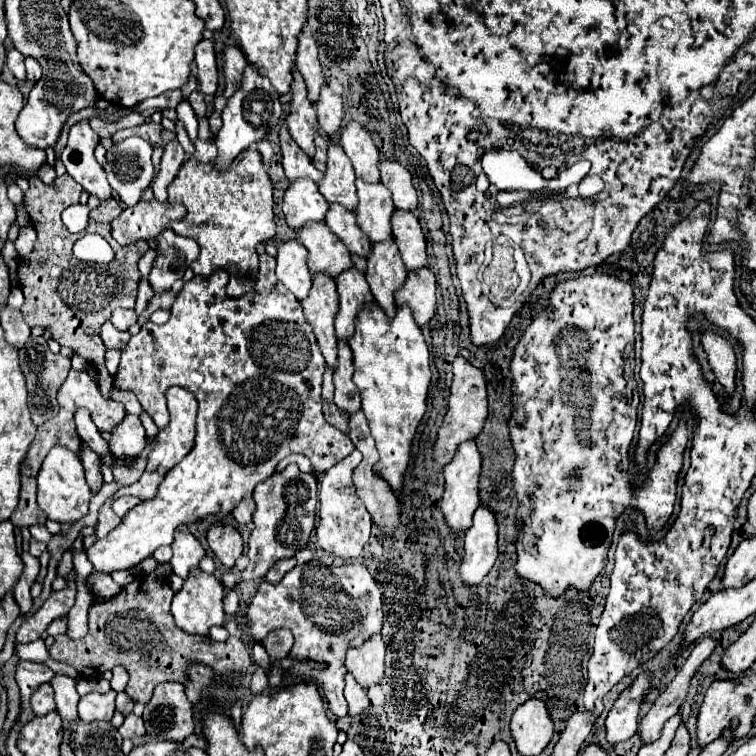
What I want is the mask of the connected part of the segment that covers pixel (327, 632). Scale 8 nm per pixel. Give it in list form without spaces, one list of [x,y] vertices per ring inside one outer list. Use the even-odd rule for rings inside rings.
[[[309,561],[305,565],[297,565],[293,571],[289,571],[283,577],[281,583],[271,585],[271,583],[263,581],[259,585],[253,601],[247,607],[247,617],[251,621],[251,631],[257,641],[263,641],[275,629],[281,629],[281,627],[291,629],[295,643],[289,651],[289,657],[293,659],[289,673],[315,681],[323,689],[329,711],[335,717],[345,717],[347,715],[347,701],[343,697],[343,685],[345,685],[345,675],[347,675],[345,653],[347,653],[347,649],[361,647],[367,639],[381,633],[383,617],[385,617],[379,585],[375,583],[375,579],[367,571],[367,567],[361,563],[333,565],[333,563],[325,563],[325,561]],[[311,663],[323,663],[325,669],[317,669]]]

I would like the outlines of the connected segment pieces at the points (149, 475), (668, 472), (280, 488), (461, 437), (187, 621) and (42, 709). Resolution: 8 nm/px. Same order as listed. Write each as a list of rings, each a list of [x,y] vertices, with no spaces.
[[[171,387],[167,391],[167,407],[171,413],[171,423],[167,429],[161,429],[157,435],[157,447],[149,453],[149,465],[145,467],[145,473],[141,475],[141,479],[165,479],[167,471],[173,469],[179,461],[183,461],[183,457],[187,457],[187,453],[193,449],[195,445],[195,435],[197,435],[197,401],[195,397],[181,389],[181,387]]]
[[[603,273],[567,279],[557,285],[558,282],[554,276],[547,277],[530,295],[545,293],[543,305],[548,305],[548,297],[555,288],[551,293],[549,311],[541,313],[527,327],[515,347],[511,361],[515,411],[509,421],[511,441],[517,453],[511,479],[519,499],[517,519],[521,521],[521,535],[517,541],[517,573],[523,579],[539,583],[553,597],[561,595],[569,587],[589,591],[589,585],[607,563],[615,517],[619,517],[627,505],[643,512],[649,531],[657,531],[667,523],[673,513],[677,473],[687,445],[687,429],[681,421],[677,431],[663,441],[659,449],[659,465],[651,469],[649,481],[637,493],[631,491],[627,461],[640,404],[633,379],[633,289],[625,281]]]
[[[297,465],[271,475],[267,481],[255,487],[257,509],[253,513],[253,533],[249,537],[249,565],[243,571],[243,581],[265,579],[267,571],[281,559],[293,557],[297,551],[309,545],[309,535],[315,529],[317,507],[317,479],[315,475],[301,473]]]
[[[457,355],[453,361],[453,385],[449,395],[449,411],[445,415],[445,421],[441,425],[437,445],[435,445],[435,461],[439,465],[447,465],[461,441],[467,441],[471,437],[479,435],[479,429],[483,429],[487,421],[487,381],[479,367],[473,367],[465,357]]]
[[[191,569],[191,577],[185,579],[183,589],[175,593],[173,603],[171,603],[171,613],[175,617],[175,623],[193,635],[209,635],[209,629],[215,625],[225,625],[225,611],[223,611],[223,585],[219,579],[213,575],[201,571],[201,569]]]
[[[49,683],[39,685],[39,689],[31,695],[31,707],[35,715],[47,715],[49,711],[55,709],[53,701],[53,687]]]

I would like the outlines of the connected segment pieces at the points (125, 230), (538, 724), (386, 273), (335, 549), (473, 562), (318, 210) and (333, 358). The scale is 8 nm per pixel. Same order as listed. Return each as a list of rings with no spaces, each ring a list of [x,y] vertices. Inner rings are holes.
[[[139,201],[135,207],[123,209],[123,213],[111,223],[113,237],[121,245],[131,245],[139,239],[157,239],[171,221],[185,217],[183,205],[163,205],[159,201]]]
[[[529,699],[519,705],[511,717],[511,733],[521,755],[539,755],[555,735],[547,705],[541,699]]]
[[[395,241],[373,243],[371,255],[367,257],[367,281],[377,305],[385,311],[389,319],[395,317],[395,291],[403,287],[407,279],[407,269],[403,265],[401,253]]]
[[[353,449],[353,453],[345,457],[343,461],[339,461],[335,467],[331,467],[319,483],[319,505],[321,507],[319,507],[319,525],[315,529],[317,539],[319,539],[317,543],[327,553],[333,553],[341,559],[353,559],[353,557],[363,555],[363,547],[369,541],[371,525],[373,525],[367,509],[363,507],[363,503],[359,501],[355,493],[357,489],[353,483],[353,471],[359,463],[361,463],[361,453]]]
[[[481,505],[465,533],[465,555],[461,563],[461,577],[465,583],[479,585],[479,581],[491,571],[497,559],[497,539],[497,517],[489,505]]]
[[[299,179],[289,183],[283,197],[283,215],[295,233],[299,233],[307,223],[323,223],[327,211],[329,203],[313,181]]]
[[[313,277],[311,293],[301,305],[307,321],[313,325],[327,367],[337,369],[337,337],[333,323],[339,313],[339,293],[335,281],[329,277]]]

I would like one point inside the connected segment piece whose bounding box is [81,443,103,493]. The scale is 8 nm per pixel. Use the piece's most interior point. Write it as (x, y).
(91, 462)

